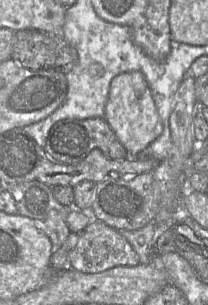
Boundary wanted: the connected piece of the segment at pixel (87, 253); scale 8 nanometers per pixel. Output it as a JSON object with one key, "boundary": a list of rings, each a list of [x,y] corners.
{"boundary":[[[98,219],[79,233],[69,261],[71,268],[84,273],[140,264],[138,254],[120,232]]]}

